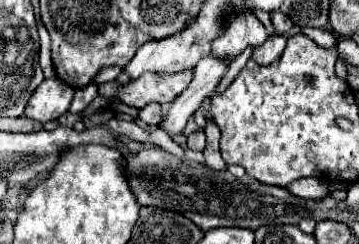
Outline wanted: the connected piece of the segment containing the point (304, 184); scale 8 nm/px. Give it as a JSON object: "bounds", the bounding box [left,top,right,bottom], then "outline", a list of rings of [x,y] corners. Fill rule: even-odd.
{"bounds":[285,179,329,199],"outline":[[[299,179],[285,189],[301,199],[323,199],[329,193],[329,183],[321,183],[321,179]]]}

